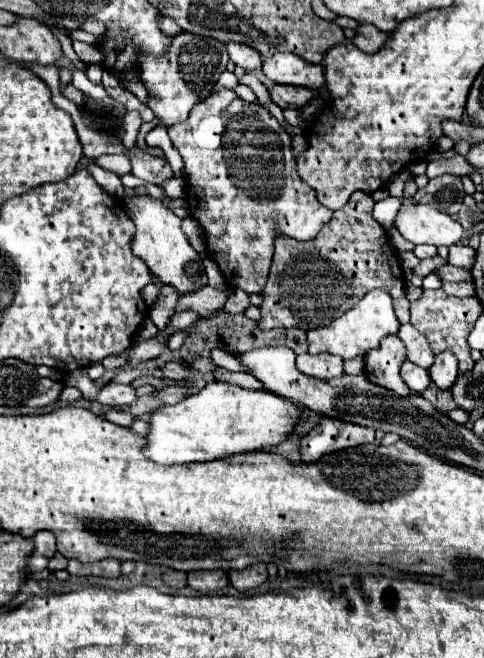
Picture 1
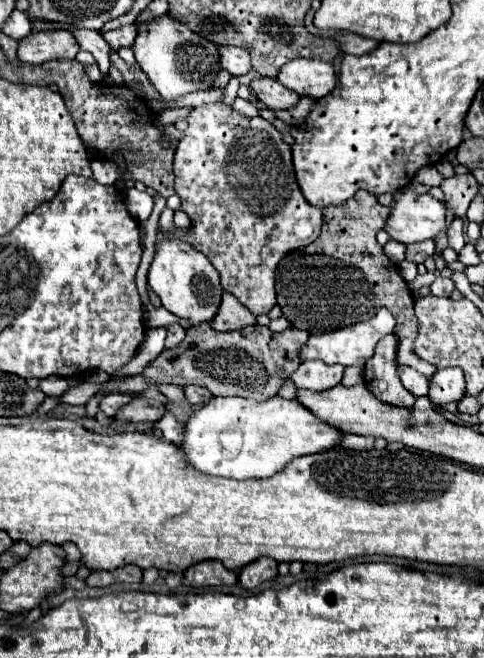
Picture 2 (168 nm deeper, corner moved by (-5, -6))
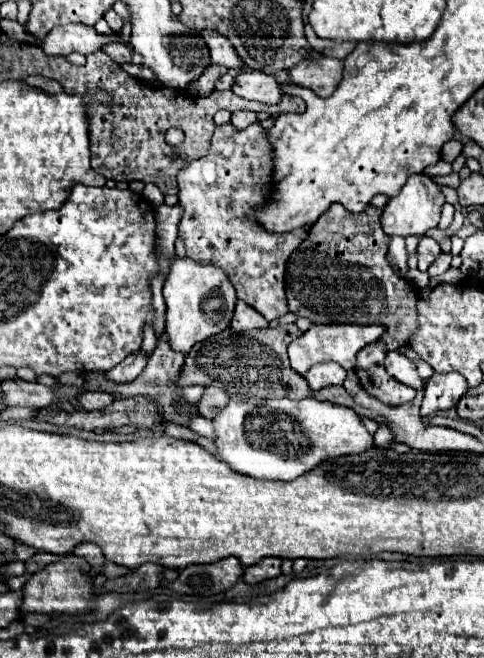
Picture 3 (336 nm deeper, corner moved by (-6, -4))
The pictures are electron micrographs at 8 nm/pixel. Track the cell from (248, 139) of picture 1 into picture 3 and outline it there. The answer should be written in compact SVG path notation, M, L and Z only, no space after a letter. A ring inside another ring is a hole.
M253 122L245 130L233 128L233 124L217 126L211 138L209 152L197 160L189 160L177 174L179 186L179 206L183 208L183 216L179 222L179 236L185 240L187 256L197 262L217 264L235 286L237 298L255 308L265 320L277 320L287 314L285 302L285 262L291 252L309 236L309 224L285 234L267 232L255 218L255 214L269 204L273 196L273 146L259 122Z

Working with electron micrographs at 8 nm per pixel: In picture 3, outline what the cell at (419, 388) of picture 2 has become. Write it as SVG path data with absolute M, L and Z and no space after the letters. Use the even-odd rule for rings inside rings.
M387 352L385 368L387 368L387 372L389 372L395 380L399 380L399 382L403 382L403 384L407 384L407 386L413 386L415 390L423 390L425 382L423 382L423 378L417 374L415 364L413 364L407 356L403 356L401 352Z

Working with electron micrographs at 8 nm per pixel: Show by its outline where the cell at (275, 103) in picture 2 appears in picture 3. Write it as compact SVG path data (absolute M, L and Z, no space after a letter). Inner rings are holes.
M243 70L235 78L233 92L245 100L257 100L263 104L277 104L283 98L281 84L263 72L253 72L253 70Z

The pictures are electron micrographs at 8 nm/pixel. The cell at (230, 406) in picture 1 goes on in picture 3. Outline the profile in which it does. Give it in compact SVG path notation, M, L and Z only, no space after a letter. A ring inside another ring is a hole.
M313 398L303 400L265 400L263 404L237 402L231 400L223 410L215 414L213 430L215 430L215 456L225 462L231 470L239 474L259 478L259 480L293 480L305 472L309 472L317 462L325 458L343 456L343 454L359 454L373 446L373 436L365 430L363 422L355 414L355 410L347 406L337 406L331 402L319 402Z

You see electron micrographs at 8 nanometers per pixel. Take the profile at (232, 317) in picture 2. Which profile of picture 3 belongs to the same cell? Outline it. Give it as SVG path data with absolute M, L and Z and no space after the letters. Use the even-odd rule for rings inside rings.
M237 300L235 312L233 312L233 320L229 324L231 330L247 332L247 330L253 330L253 328L265 328L265 326L269 326L269 322L257 310L253 310L249 304Z

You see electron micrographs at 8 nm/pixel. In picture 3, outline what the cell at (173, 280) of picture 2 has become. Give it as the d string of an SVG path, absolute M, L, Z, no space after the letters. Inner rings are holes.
M175 256L169 268L169 276L163 284L163 296L167 304L167 338L173 342L173 350L187 354L193 344L203 342L211 334L225 330L235 310L235 290L229 278L213 264L195 262L191 258Z

